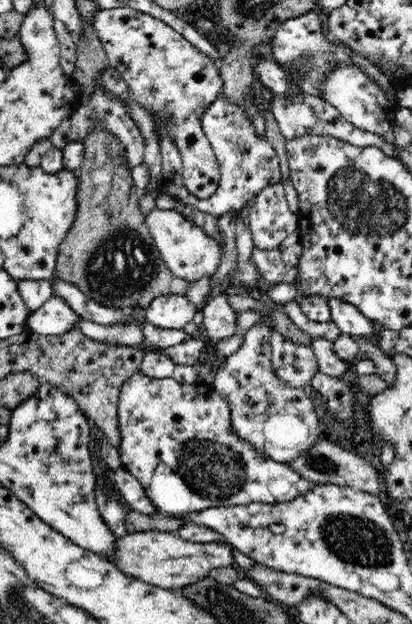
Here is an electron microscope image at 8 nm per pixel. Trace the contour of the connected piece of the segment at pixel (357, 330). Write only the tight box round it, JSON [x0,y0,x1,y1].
[327,298,379,341]

